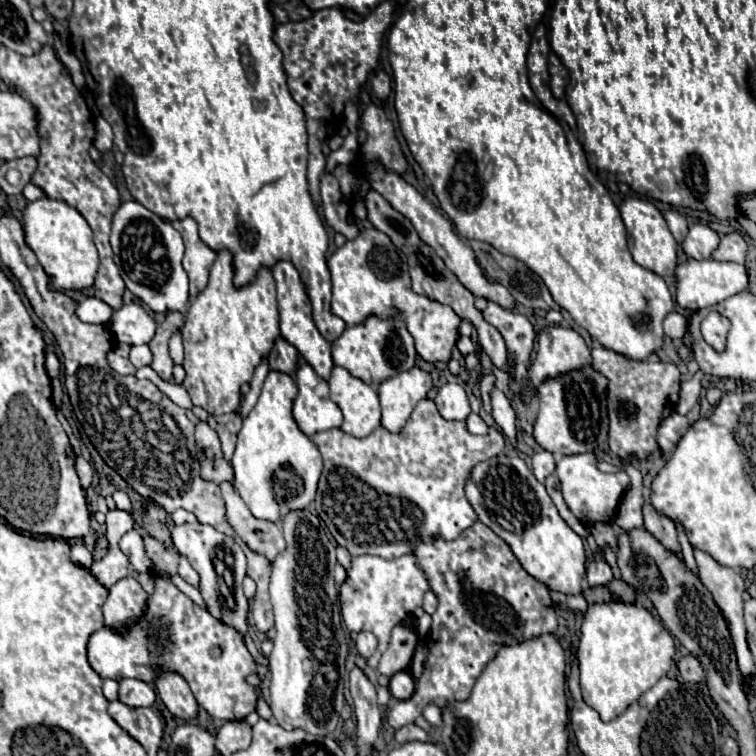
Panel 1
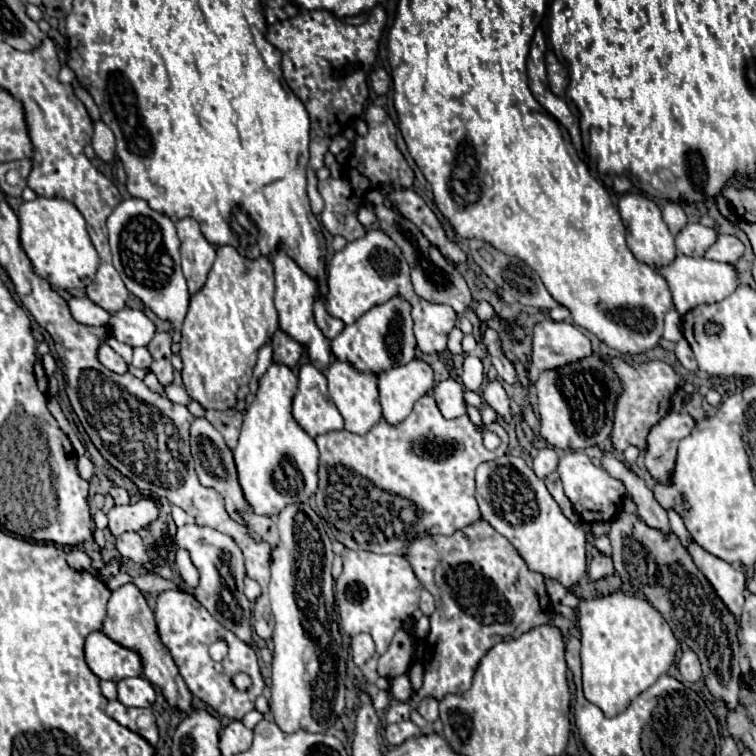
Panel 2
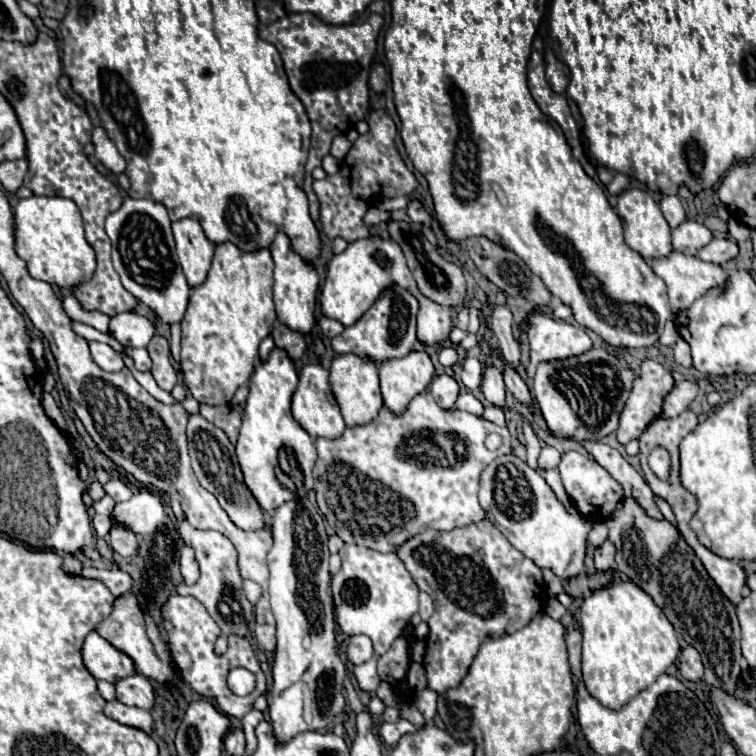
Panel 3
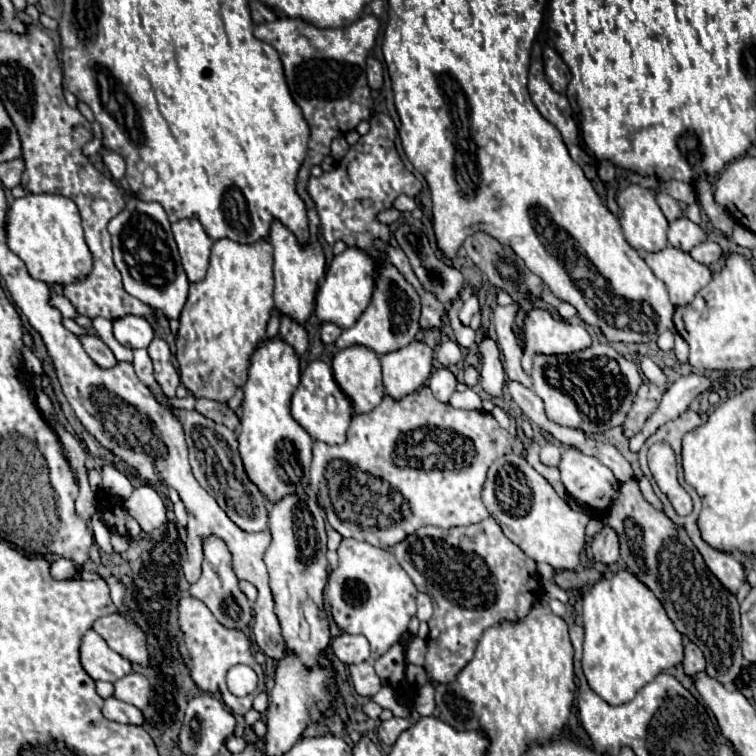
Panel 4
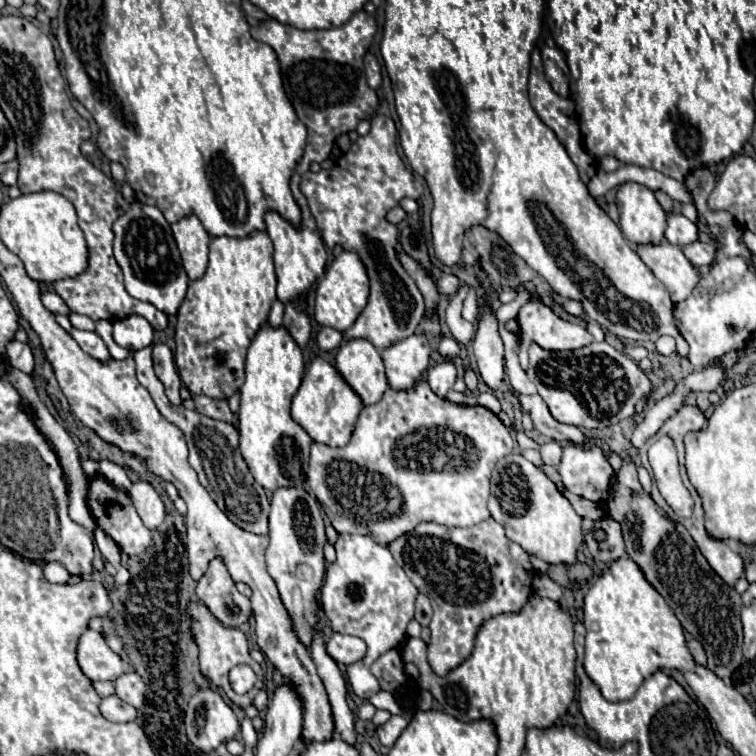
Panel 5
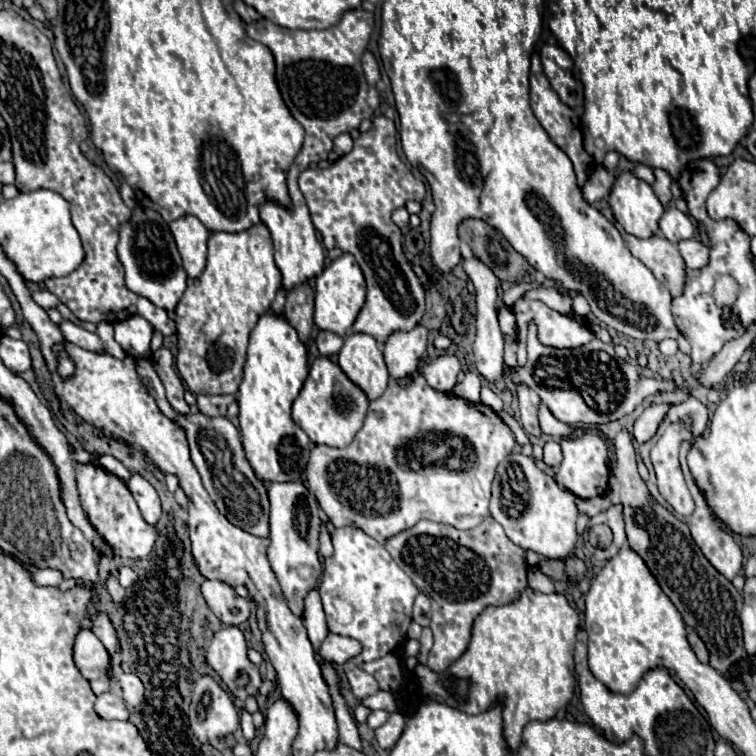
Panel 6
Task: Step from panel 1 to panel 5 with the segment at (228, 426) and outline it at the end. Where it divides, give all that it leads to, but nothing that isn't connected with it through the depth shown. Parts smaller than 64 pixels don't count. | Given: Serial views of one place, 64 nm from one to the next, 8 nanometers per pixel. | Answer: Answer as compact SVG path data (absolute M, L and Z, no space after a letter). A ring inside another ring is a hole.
M194 396L192 398L196 404L196 410L204 416L210 416L214 420L224 420L224 422L232 422L234 414L228 408L228 400L226 398L208 398L208 396Z

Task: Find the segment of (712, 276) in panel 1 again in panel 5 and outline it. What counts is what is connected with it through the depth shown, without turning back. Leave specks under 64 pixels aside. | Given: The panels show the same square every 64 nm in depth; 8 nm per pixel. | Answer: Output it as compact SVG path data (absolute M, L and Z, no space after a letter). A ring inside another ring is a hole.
M638 244L636 254L652 270L652 274L668 288L670 298L680 302L690 296L698 282L698 270L688 262L680 246L668 244Z

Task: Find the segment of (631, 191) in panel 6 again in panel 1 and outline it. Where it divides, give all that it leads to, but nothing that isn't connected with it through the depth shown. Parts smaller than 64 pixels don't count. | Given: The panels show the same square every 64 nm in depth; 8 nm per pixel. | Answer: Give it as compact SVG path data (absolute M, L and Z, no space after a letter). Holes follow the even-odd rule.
M626 198L620 204L620 214L622 214L622 220L624 220L626 230L628 230L628 248L632 252L632 258L640 266L652 270L654 274L672 278L672 270L674 270L674 266L678 262L678 256L676 256L676 246L678 244L676 244L674 236L670 234L662 212L650 200Z

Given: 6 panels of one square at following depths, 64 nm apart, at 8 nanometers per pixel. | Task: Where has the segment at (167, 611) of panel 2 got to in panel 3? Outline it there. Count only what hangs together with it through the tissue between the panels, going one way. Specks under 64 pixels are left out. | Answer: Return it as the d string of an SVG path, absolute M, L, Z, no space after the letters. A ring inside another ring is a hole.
M178 594L170 596L166 606L162 608L162 612L164 612L162 614L164 616L164 630L168 634L168 642L172 648L174 662L178 666L178 670L182 672L184 680L200 696L216 700L216 706L228 716L242 718L246 712L250 712L256 696L266 692L266 678L264 678L264 672L262 672L262 668L254 656L250 642L240 634L230 634L228 636L228 650L222 656L218 656L214 652L214 646L216 646L216 640L220 636L220 626L212 620L212 616L208 616L208 610L204 608L204 604L200 604L192 596L178 596ZM236 666L244 666L256 674L256 690L252 692L252 696L240 698L228 690L226 676L228 676L228 670L232 670Z

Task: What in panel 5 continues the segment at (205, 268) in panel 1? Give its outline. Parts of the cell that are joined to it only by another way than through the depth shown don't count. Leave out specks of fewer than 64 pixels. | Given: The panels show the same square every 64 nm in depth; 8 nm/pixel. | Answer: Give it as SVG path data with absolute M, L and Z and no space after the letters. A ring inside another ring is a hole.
M186 216L174 222L172 234L182 254L182 264L188 278L190 280L200 278L208 266L208 244L212 236L204 230L204 226L196 216Z

